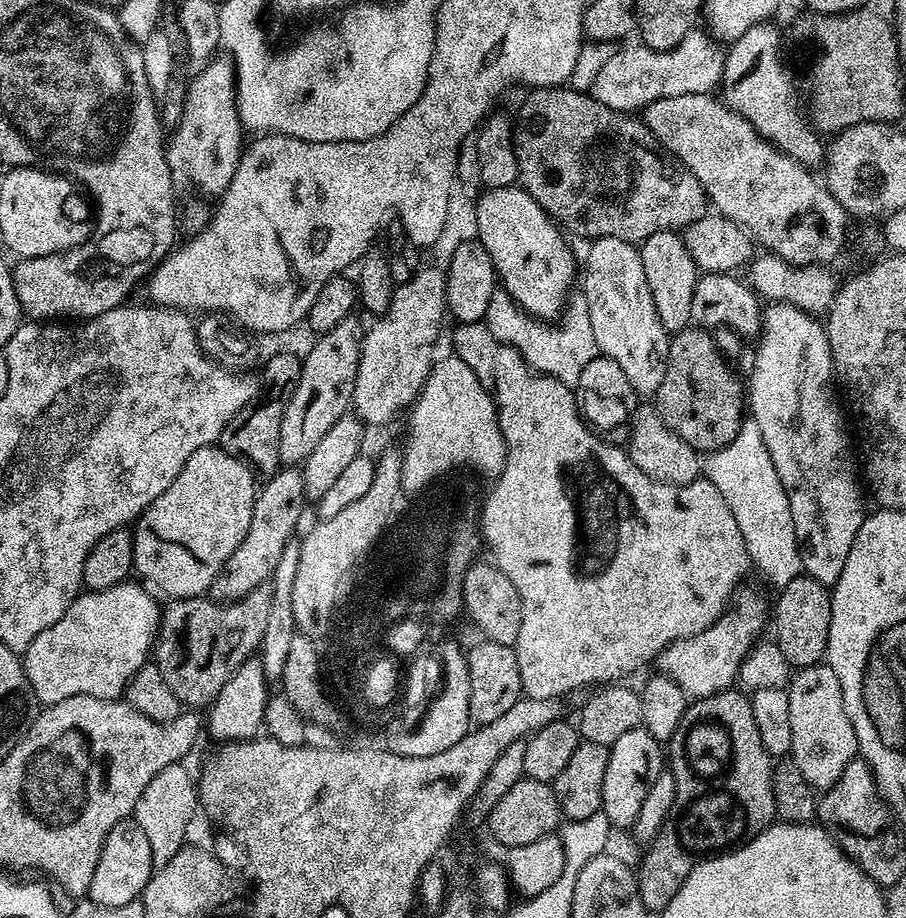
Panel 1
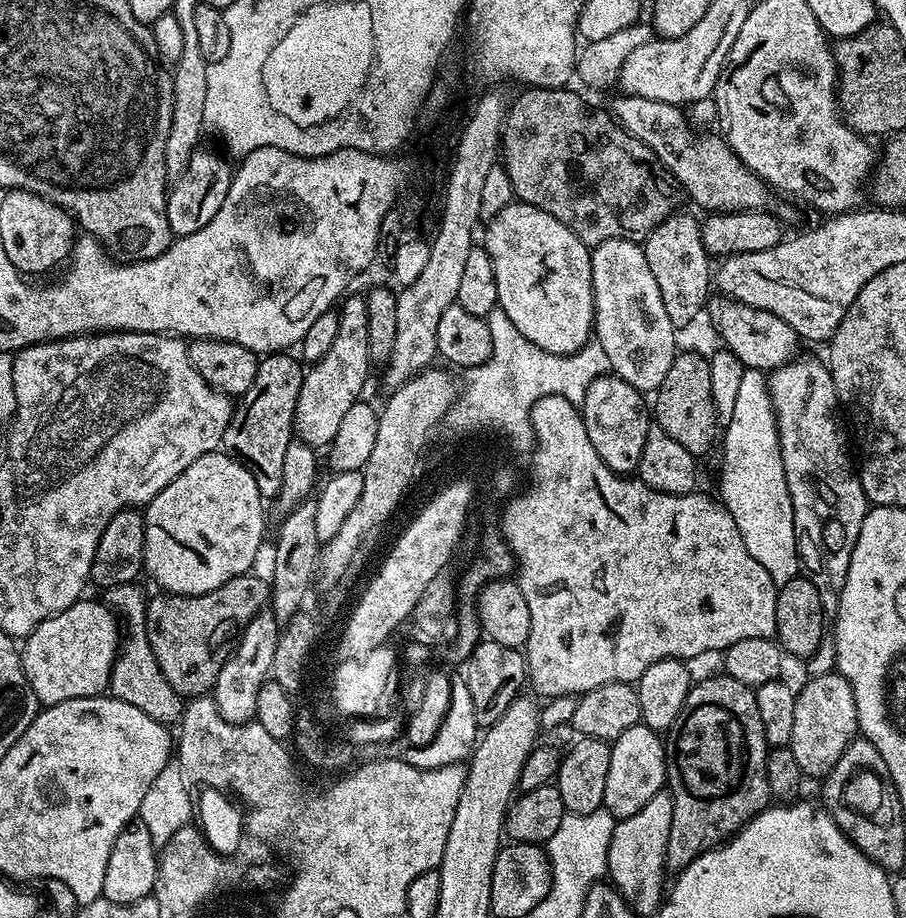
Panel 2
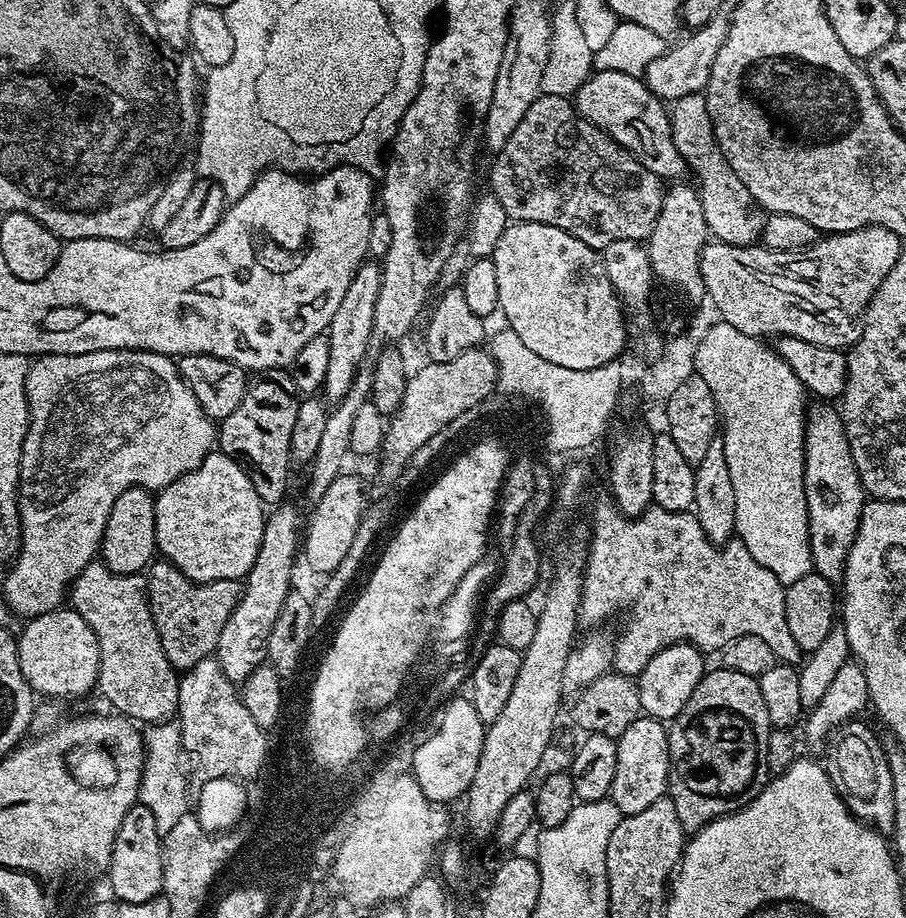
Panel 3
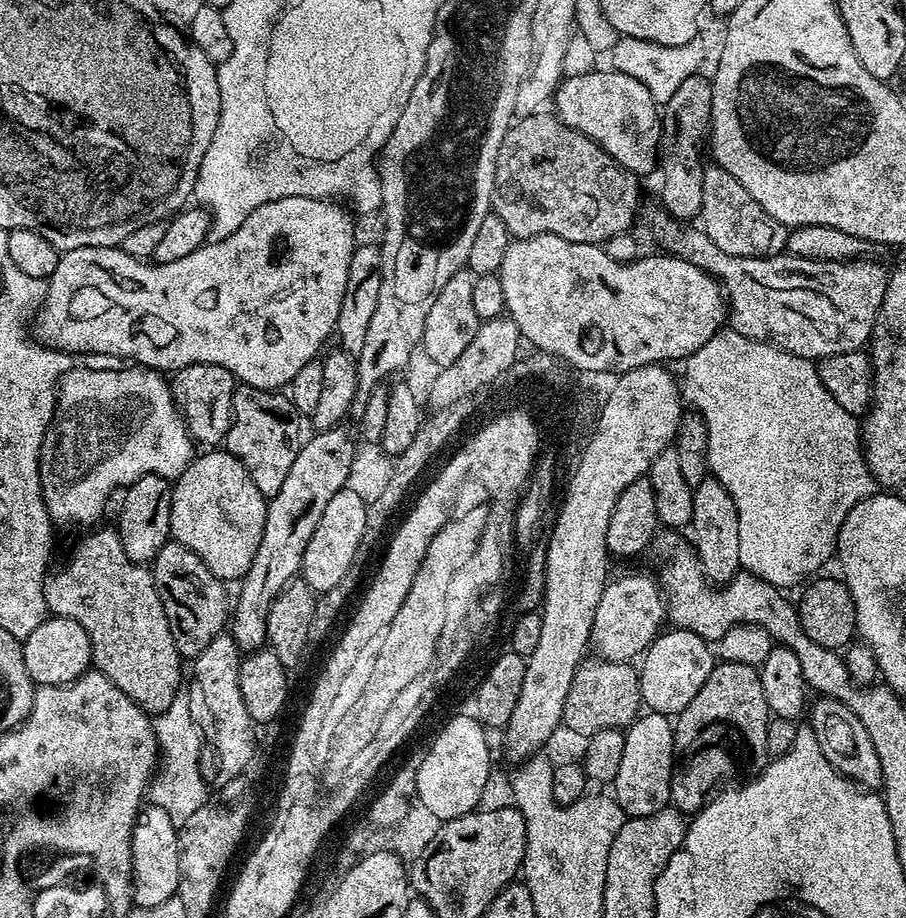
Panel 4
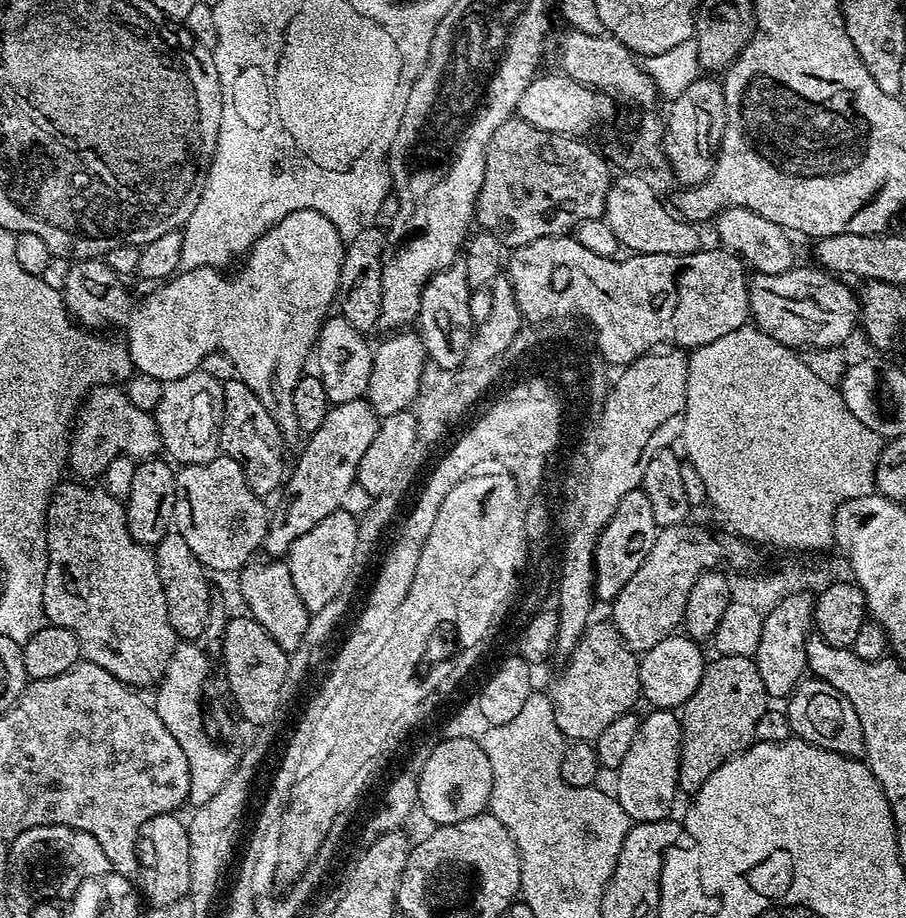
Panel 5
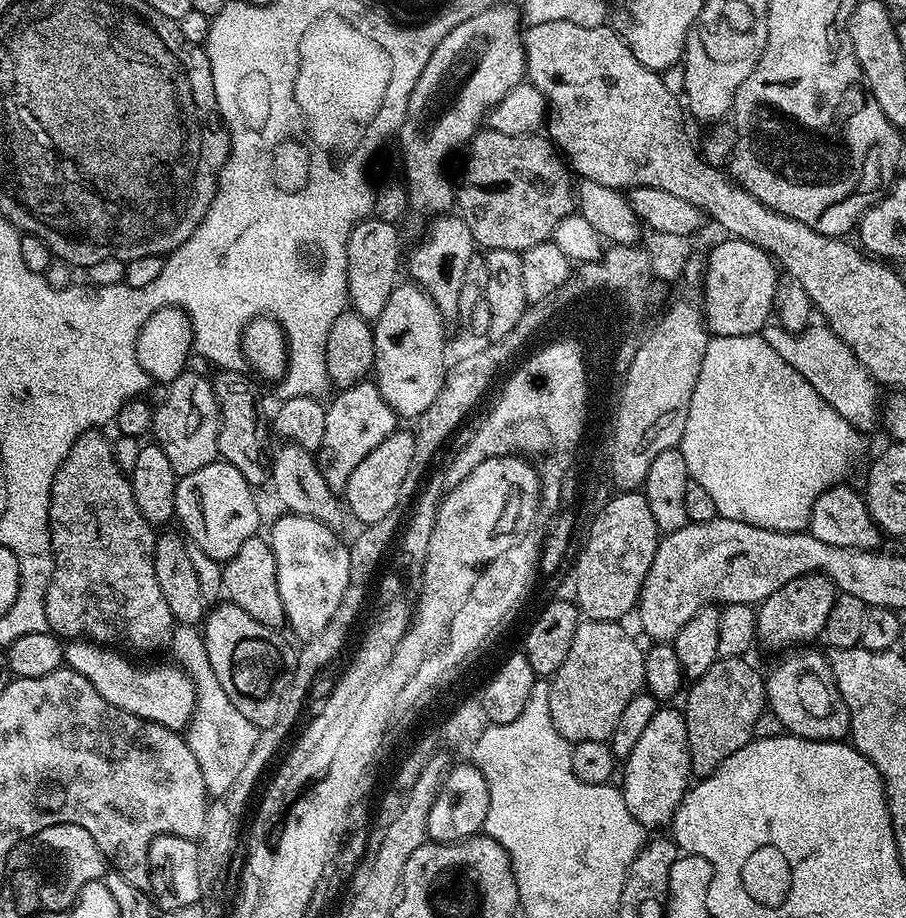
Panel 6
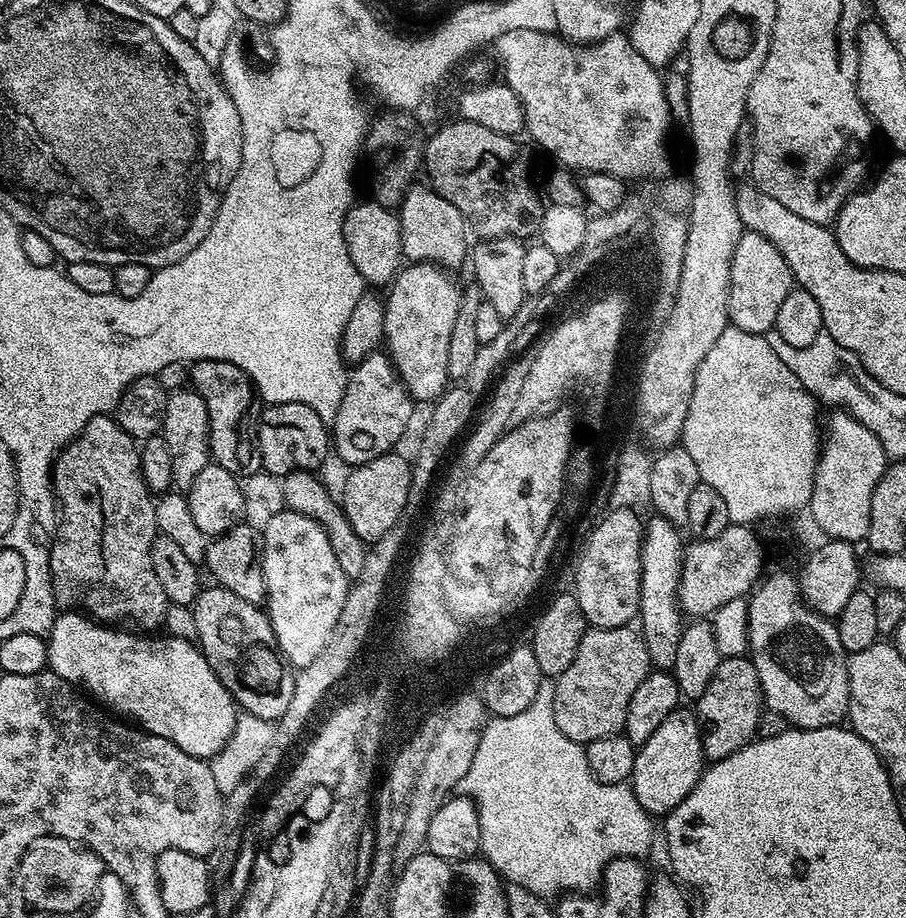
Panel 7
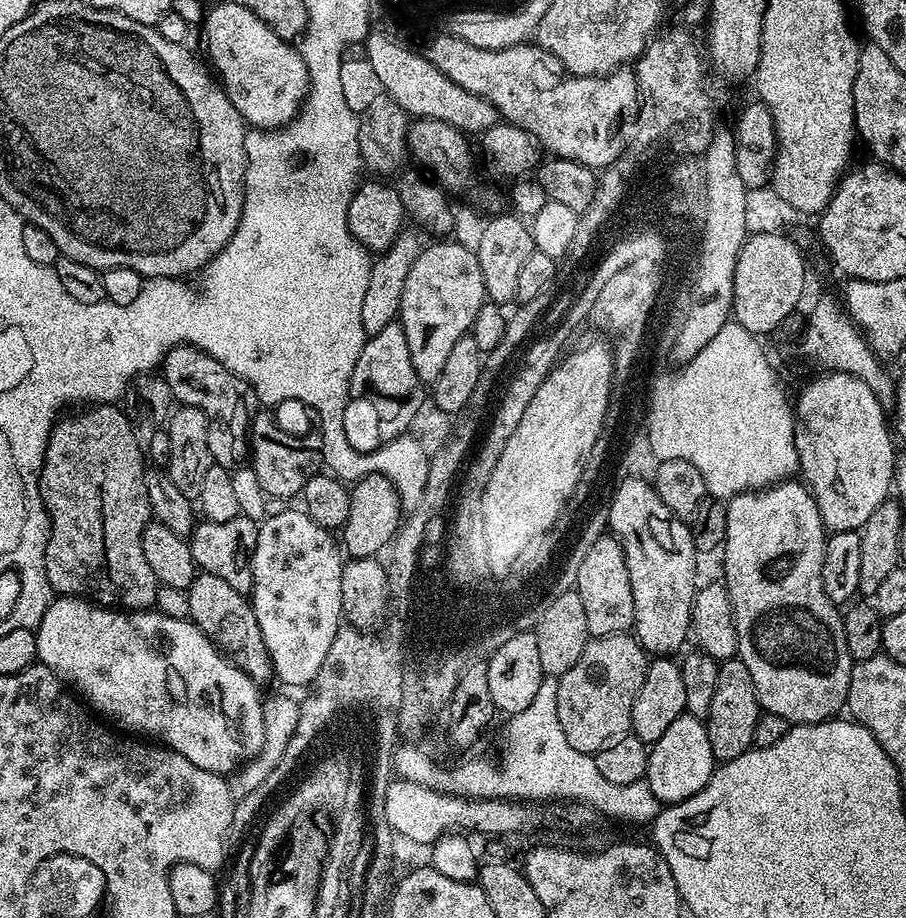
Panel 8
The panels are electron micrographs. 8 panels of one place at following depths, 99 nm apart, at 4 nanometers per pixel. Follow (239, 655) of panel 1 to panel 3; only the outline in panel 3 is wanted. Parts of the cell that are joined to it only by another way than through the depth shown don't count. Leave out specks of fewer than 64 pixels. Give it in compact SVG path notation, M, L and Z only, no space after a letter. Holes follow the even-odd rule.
M163 558L153 559L146 572L148 581L148 601L154 618L154 626L158 626L158 638L162 638L162 650L166 650L166 658L178 670L193 668L198 662L209 659L218 646L218 634L222 634L222 626L226 626L226 618L238 606L242 584L239 580L215 580L209 584L195 584L175 568L171 562Z

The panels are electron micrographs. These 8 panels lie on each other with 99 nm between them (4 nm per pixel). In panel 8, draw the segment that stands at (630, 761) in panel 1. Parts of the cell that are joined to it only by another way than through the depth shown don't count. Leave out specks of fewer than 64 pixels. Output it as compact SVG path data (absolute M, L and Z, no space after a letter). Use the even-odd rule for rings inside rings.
M685 714L674 718L666 734L658 738L648 749L648 775L646 783L661 805L680 804L686 798L698 794L710 782L718 761L710 750L708 726L703 719Z

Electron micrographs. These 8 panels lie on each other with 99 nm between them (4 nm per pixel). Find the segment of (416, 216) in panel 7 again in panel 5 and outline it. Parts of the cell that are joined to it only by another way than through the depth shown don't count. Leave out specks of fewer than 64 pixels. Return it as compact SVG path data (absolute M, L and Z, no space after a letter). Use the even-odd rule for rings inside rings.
M460 258L424 283L418 317L418 335L424 343L427 359L431 363L433 360L440 367L438 369L441 373L450 373L465 367L468 359L468 347L474 331L470 314L472 290L466 278L466 266Z

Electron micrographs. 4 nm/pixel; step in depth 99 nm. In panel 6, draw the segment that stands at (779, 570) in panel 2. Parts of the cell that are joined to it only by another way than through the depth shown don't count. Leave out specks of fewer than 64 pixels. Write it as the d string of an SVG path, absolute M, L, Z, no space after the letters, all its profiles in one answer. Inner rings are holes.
M763 335L755 336L712 336L706 346L706 354L702 358L702 366L698 370L698 382L694 382L694 394L690 398L690 414L686 418L686 430L682 434L679 442L679 450L682 458L686 458L686 470L690 480L702 486L707 494L710 494L717 517L726 519L737 519L738 522L749 523L750 526L762 527L768 531L780 532L803 532L808 528L808 520L812 517L812 507L817 498L828 488L837 487L848 476L848 471L852 468L852 463L860 456L860 451L864 448L864 440L861 429L855 428L778 350L770 346L770 342L764 340Z

